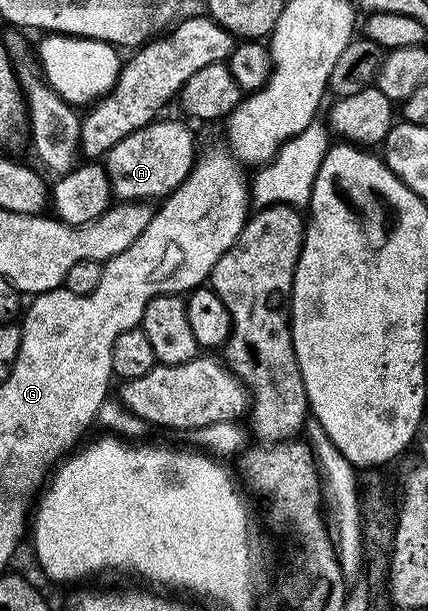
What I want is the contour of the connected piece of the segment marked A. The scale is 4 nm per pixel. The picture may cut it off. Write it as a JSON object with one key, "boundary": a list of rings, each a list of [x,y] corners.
{"boundary":[[[157,119],[152,124],[126,135],[103,158],[104,170],[112,184],[112,196],[121,202],[155,202],[169,197],[190,175],[198,160],[192,133],[180,121]]]}

